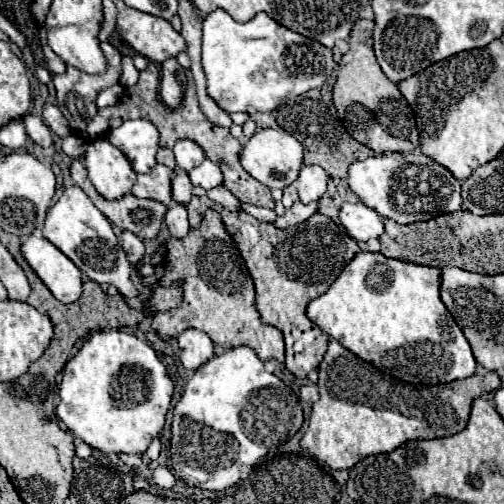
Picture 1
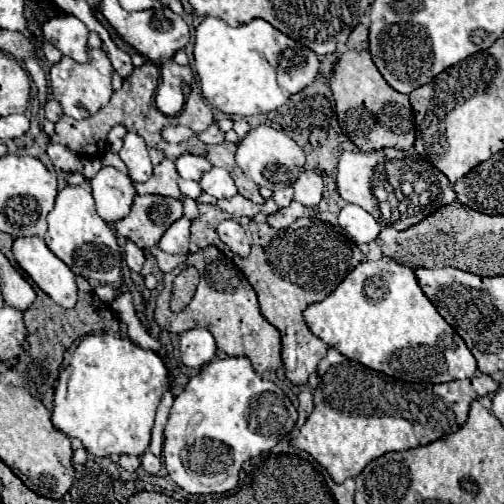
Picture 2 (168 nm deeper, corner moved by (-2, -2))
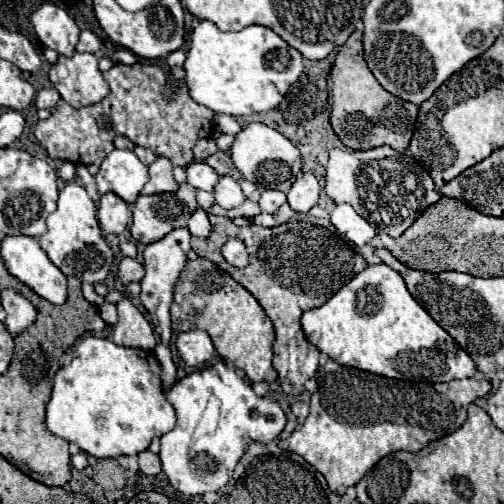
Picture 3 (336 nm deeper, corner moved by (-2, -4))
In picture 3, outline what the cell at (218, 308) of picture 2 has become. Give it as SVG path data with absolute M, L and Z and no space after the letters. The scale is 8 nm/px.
M201 257L197 261L187 261L175 285L171 323L175 333L191 329L207 331L215 343L219 357L225 363L231 363L233 367L241 369L251 383L273 383L277 379L277 371L271 365L271 347L275 341L271 319L265 315L257 299L215 263Z

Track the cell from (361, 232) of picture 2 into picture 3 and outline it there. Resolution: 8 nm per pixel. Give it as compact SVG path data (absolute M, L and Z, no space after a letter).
M341 203L333 209L331 213L331 223L335 225L335 229L345 235L351 243L355 243L357 247L363 247L365 243L369 243L375 237L375 227L369 225L363 217L359 217L355 213L355 209L347 203Z

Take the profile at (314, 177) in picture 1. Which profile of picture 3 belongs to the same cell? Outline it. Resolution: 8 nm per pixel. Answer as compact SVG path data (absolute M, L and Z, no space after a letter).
M311 173L297 175L297 179L293 181L289 189L291 209L297 213L307 213L313 205L317 205L317 201L319 201L319 183L315 175Z

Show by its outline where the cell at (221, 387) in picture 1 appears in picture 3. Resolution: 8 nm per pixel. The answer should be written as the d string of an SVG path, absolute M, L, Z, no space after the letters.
M223 361L177 381L167 391L167 399L175 407L177 425L161 435L159 459L169 483L183 495L221 491L245 453L245 439L269 443L277 439L287 423L277 401L257 397L251 383Z

